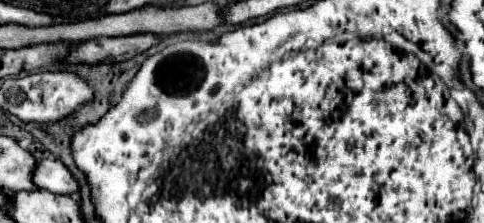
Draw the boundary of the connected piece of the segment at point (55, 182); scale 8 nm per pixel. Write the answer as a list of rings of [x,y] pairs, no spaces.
[[[58,159],[40,161],[36,167],[36,173],[34,173],[34,183],[40,189],[46,189],[50,193],[66,193],[66,195],[80,193],[80,185],[78,185],[76,177]]]

